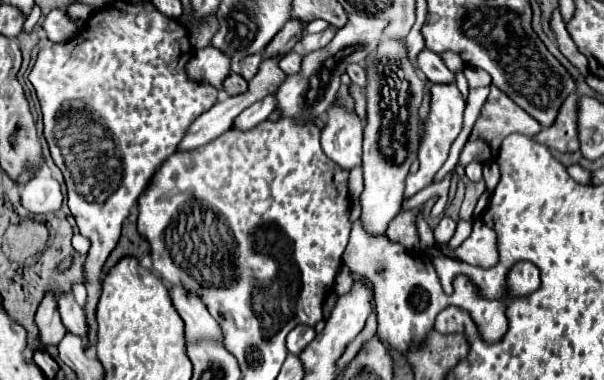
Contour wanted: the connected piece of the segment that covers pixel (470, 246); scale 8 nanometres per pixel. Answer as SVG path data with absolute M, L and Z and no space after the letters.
M482 220L474 222L474 232L458 248L450 248L450 244L444 244L444 246L438 246L438 250L446 256L452 256L456 260L476 264L482 268L490 268L494 266L494 262L498 262L496 234Z

